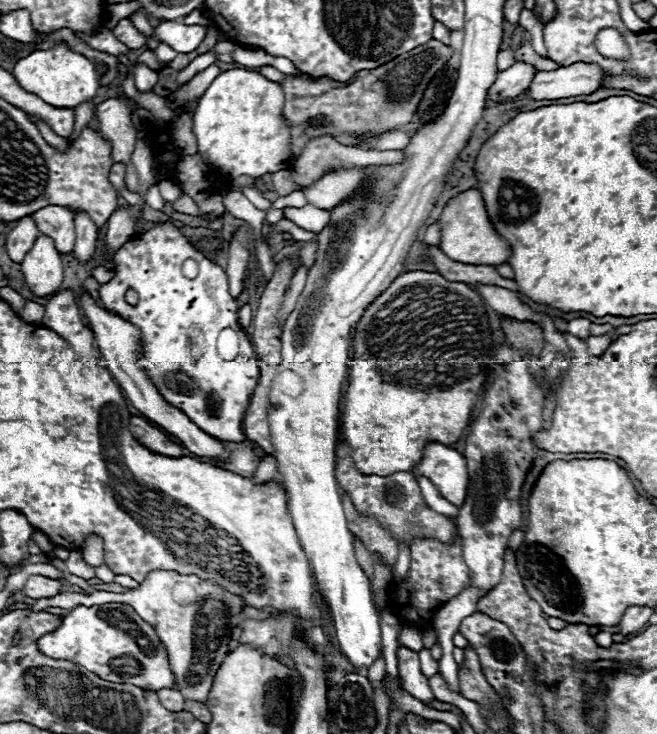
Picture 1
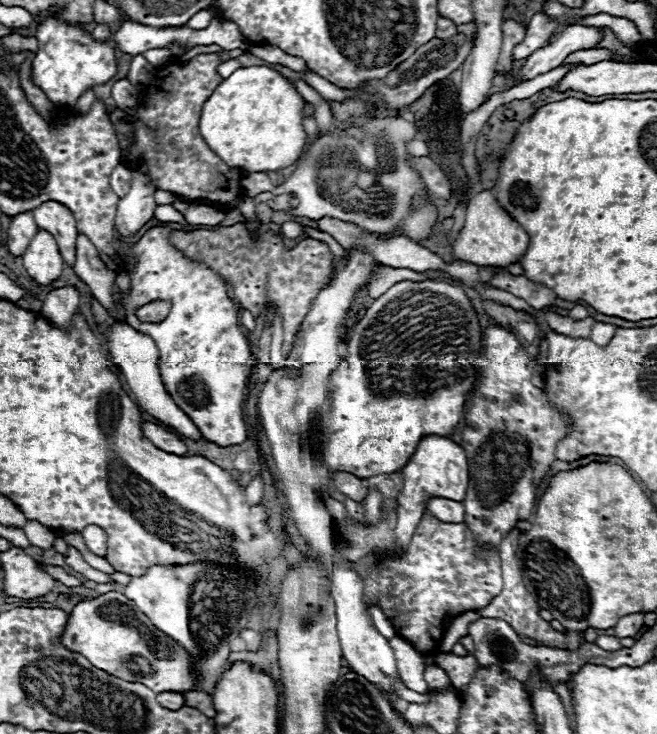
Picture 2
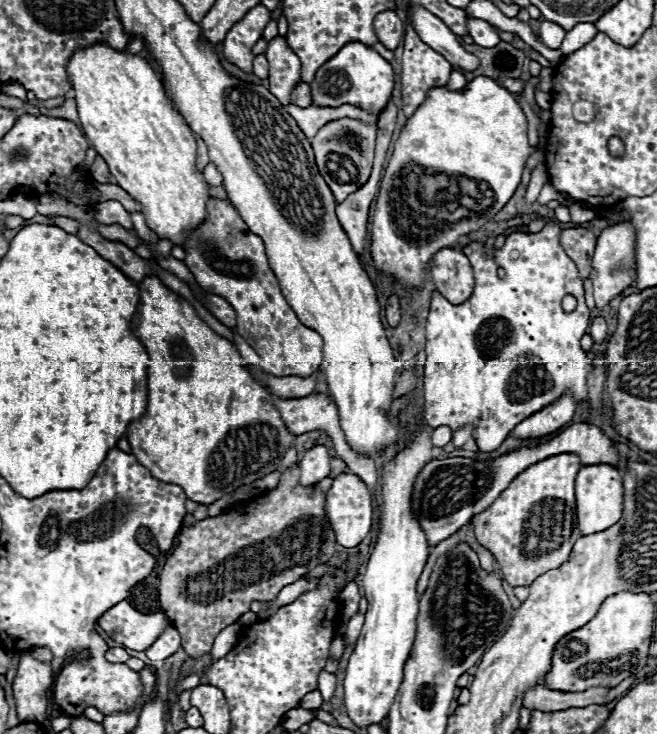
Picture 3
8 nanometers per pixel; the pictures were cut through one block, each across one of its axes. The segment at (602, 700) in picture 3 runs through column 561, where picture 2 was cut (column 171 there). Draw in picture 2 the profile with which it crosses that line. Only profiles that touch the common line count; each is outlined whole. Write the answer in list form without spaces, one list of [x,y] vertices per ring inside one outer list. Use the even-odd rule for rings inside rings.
[[[160,692],[156,696],[156,700],[160,706],[164,706],[168,710],[180,710],[184,706],[184,694],[180,694],[180,692]]]

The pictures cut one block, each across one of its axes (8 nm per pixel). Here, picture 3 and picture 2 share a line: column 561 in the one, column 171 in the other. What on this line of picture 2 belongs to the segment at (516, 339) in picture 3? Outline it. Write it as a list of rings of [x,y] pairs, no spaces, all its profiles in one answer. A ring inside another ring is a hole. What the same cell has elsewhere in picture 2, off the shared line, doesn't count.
[[[150,228],[132,248],[136,264],[128,270],[130,292],[122,294],[120,306],[126,322],[154,338],[158,346],[160,374],[166,392],[192,418],[200,434],[218,446],[240,444],[248,438],[242,414],[244,388],[252,370],[250,342],[242,332],[238,310],[228,296],[226,282],[206,264],[192,262],[170,244],[172,228]],[[170,300],[170,314],[162,322],[140,322],[132,316],[136,306]]]

